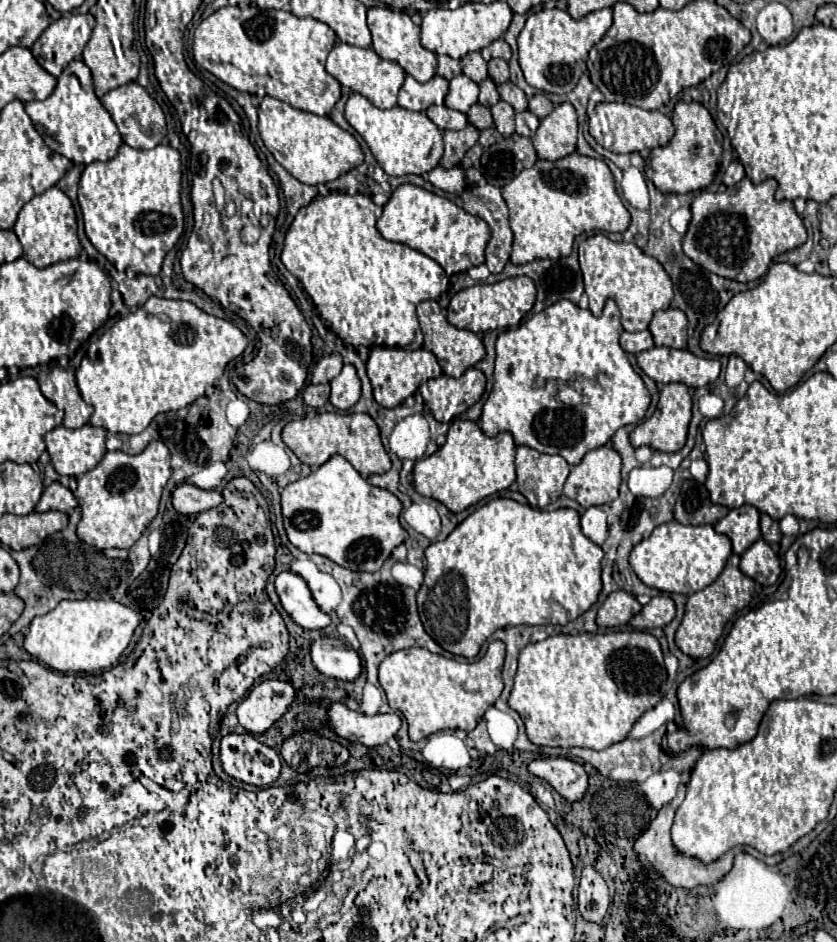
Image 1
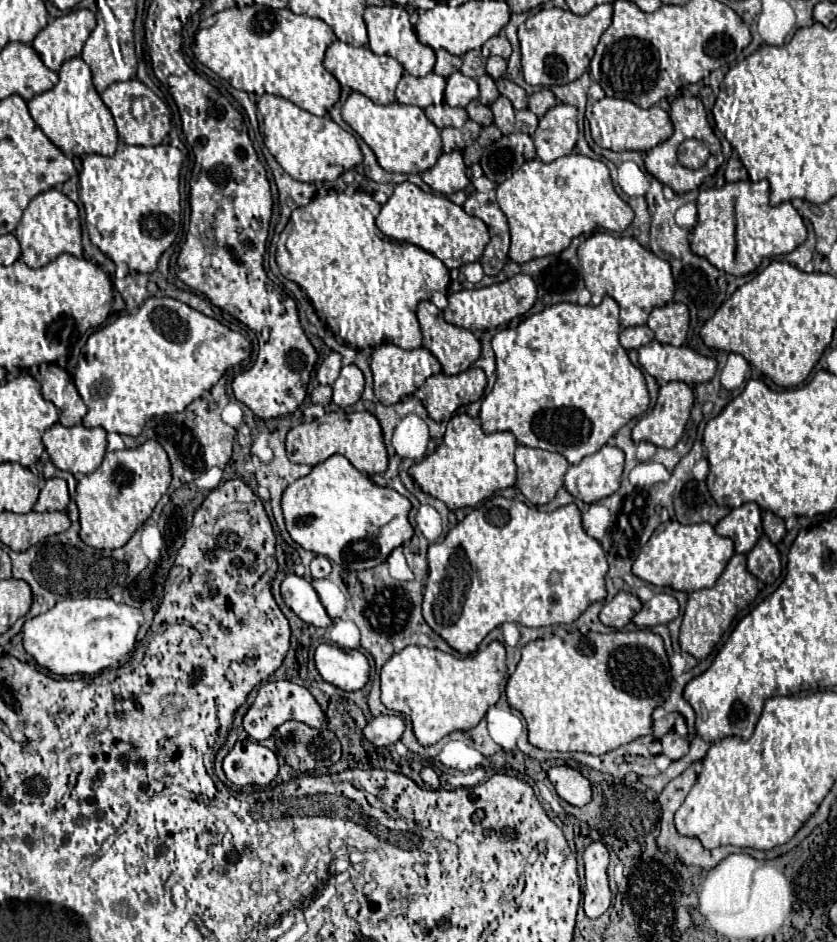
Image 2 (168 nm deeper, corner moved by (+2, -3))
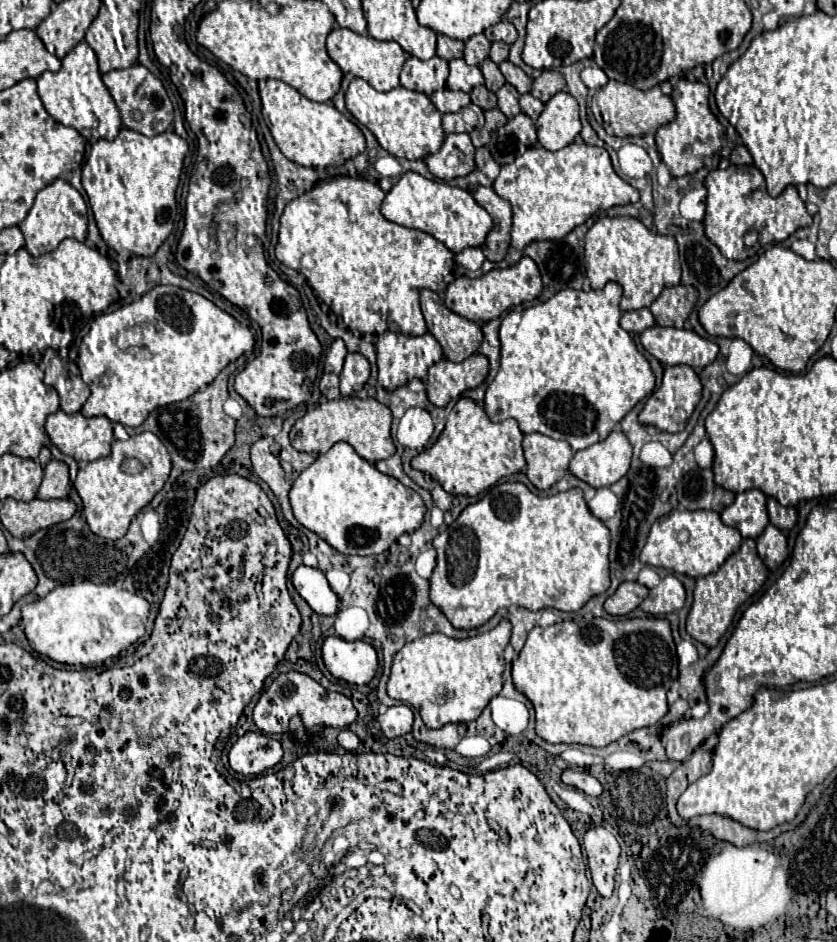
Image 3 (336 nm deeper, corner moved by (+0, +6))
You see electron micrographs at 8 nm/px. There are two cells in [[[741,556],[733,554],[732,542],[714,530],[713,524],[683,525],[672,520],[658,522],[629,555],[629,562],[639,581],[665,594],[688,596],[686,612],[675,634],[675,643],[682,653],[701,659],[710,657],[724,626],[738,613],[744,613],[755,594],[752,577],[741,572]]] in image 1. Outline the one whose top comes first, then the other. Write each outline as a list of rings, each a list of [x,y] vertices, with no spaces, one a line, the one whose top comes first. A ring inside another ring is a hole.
[[[672,520],[658,522],[629,555],[629,562],[639,581],[665,594],[690,596],[708,587],[720,576],[728,558],[733,555],[732,542],[714,530],[713,524],[683,525]]]
[[[731,555],[714,582],[708,587],[688,596],[686,612],[675,634],[675,643],[682,650],[682,653],[701,659],[710,657],[715,649],[718,639],[724,633],[724,626],[738,613],[744,613],[744,608],[748,606],[755,594],[756,584],[752,577],[748,577],[741,572],[739,563],[741,556]]]

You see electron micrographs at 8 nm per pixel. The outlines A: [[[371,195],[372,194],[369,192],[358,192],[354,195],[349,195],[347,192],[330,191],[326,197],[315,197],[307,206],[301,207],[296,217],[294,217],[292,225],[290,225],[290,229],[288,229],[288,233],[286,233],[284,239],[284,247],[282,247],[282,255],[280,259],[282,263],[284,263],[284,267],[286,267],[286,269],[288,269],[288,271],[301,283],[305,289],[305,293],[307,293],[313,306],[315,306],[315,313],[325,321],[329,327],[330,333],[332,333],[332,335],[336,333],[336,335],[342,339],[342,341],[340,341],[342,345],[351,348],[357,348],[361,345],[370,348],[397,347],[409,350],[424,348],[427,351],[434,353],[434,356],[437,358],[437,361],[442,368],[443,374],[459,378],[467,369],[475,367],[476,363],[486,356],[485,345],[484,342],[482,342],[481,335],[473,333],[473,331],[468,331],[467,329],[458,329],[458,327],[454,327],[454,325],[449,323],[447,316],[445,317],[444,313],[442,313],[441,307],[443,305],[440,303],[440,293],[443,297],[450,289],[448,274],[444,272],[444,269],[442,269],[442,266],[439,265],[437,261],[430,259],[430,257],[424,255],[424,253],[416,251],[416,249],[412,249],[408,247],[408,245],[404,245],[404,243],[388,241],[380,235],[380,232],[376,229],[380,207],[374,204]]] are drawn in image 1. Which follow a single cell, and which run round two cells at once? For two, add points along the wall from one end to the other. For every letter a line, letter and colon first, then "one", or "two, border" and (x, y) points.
A: two, border (439, 301), (436, 299), (424, 299), (416, 307), (423, 347)

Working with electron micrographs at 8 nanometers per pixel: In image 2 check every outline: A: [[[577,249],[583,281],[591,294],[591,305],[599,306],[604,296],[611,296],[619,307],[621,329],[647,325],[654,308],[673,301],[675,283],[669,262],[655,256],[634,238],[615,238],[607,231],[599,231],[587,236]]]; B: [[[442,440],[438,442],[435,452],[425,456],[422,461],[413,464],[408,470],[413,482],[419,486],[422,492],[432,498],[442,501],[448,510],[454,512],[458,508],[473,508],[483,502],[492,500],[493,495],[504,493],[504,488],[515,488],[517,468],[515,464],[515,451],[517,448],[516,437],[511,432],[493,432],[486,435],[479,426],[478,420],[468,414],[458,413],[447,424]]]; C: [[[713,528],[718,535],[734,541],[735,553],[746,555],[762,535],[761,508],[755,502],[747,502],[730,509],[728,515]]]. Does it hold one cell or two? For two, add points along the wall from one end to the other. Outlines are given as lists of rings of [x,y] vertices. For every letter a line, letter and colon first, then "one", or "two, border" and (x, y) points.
A: one
B: one
C: one

